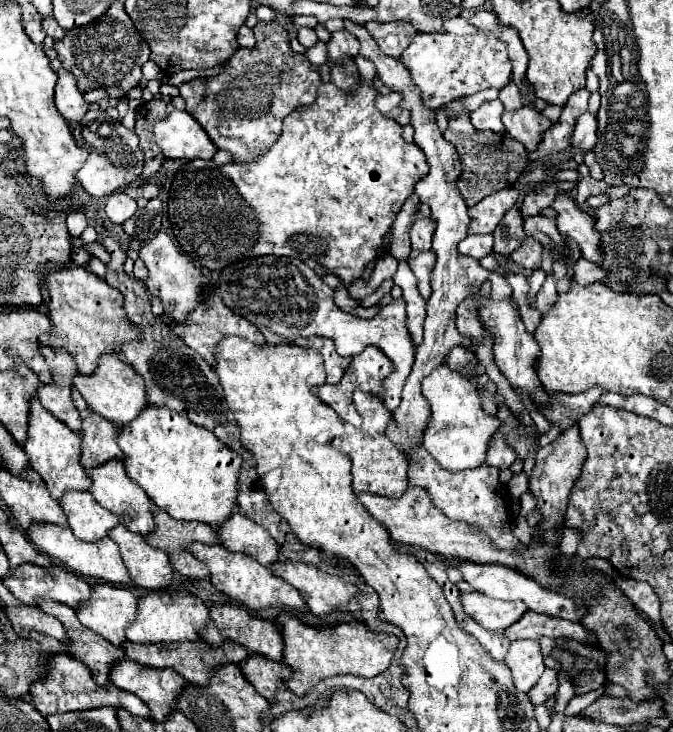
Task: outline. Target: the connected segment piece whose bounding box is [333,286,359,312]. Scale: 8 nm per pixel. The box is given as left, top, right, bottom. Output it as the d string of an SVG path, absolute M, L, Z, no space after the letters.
M341 286L341 288L337 288L335 292L333 292L333 300L335 300L335 304L343 310L343 312L351 312L353 308L357 308L359 306L359 302L357 300L353 300L351 296L349 296L349 292Z

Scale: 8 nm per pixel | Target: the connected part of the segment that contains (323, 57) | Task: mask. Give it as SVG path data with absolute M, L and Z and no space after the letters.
M317 42L315 46L307 48L305 54L307 54L309 62L313 62L315 66L323 66L323 64L327 64L327 50L325 50L325 44L323 44L323 42Z

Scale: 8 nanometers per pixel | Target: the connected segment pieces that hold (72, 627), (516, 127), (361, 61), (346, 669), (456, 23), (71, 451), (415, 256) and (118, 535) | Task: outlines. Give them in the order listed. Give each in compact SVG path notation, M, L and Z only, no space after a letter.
M37 602L37 604L43 612L55 616L65 626L65 632L67 632L65 646L69 646L69 656L77 658L89 668L97 686L105 686L109 682L111 664L115 660L121 660L125 652L105 642L105 638L99 638L93 630L85 628L77 620L77 614L73 608L59 602Z
M523 106L517 112L503 112L503 126L507 134L527 148L527 152L533 152L541 142L541 132L551 126L551 120L543 118L541 112L531 106Z
M357 56L357 58L355 58L355 64L357 64L357 68L359 68L361 80L365 80L365 82L369 82L369 84L375 84L377 70L375 70L373 62L369 62L369 60L363 58L363 56Z
M289 610L279 612L279 622L281 622L283 644L285 644L283 662L293 670L293 678L289 678L289 682L285 684L297 696L307 694L315 684L335 674L357 674L363 678L373 678L385 672L399 644L397 636L375 634L349 614L341 614L339 624L335 624L333 628L307 626Z
M457 16L453 20L447 20L445 22L445 30L447 32L453 32L453 34L461 34L461 36L475 34L477 32L477 28L473 24L469 24L469 20L465 16Z
M37 398L29 400L31 412L29 412L29 430L27 430L27 442L23 446L25 454L29 456L29 464L39 476L45 480L49 494L55 500L61 500L61 496L67 490L89 490L91 480L87 478L79 454L81 454L81 436L73 430L69 430L63 422L59 422L53 414L49 414Z
M411 250L409 266L411 266L411 270L413 270L415 278L417 278L417 286L419 286L421 296L427 300L431 296L429 280L431 280L431 272L433 272L433 266L435 266L435 254L431 250L427 250L427 252Z
M117 524L113 530L109 530L109 538L117 542L125 568L137 586L161 590L165 584L173 582L175 570L171 568L167 554L149 546L141 534L133 534L125 526Z

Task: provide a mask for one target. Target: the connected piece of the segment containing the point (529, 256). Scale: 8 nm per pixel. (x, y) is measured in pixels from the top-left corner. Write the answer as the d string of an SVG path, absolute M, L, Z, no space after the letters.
M527 238L523 246L511 254L511 260L523 268L535 270L535 268L541 268L541 252L543 252L543 246L535 238Z

